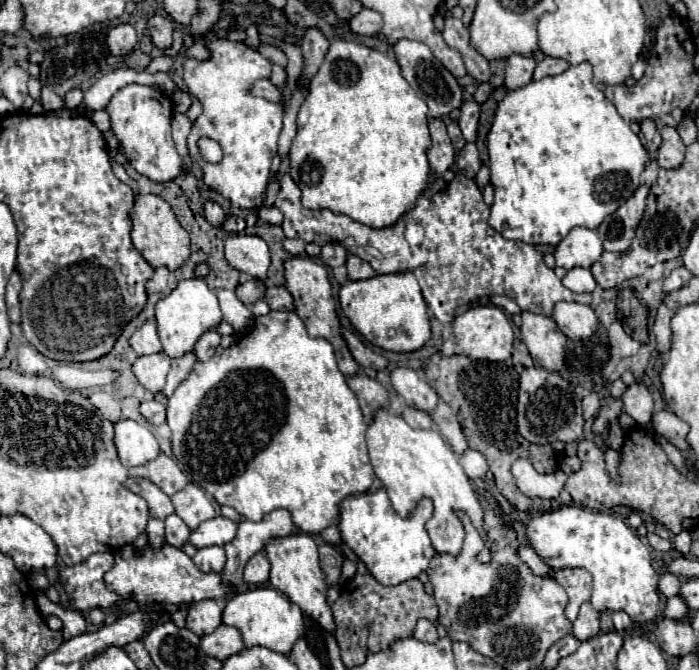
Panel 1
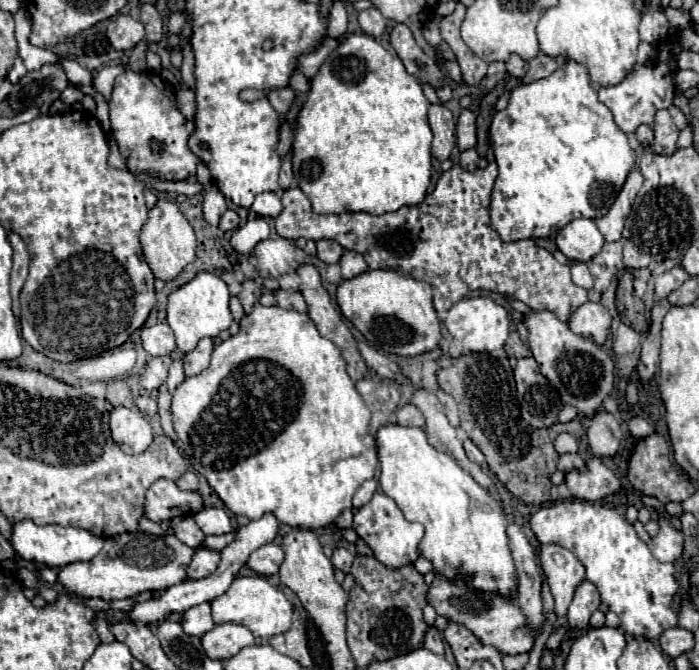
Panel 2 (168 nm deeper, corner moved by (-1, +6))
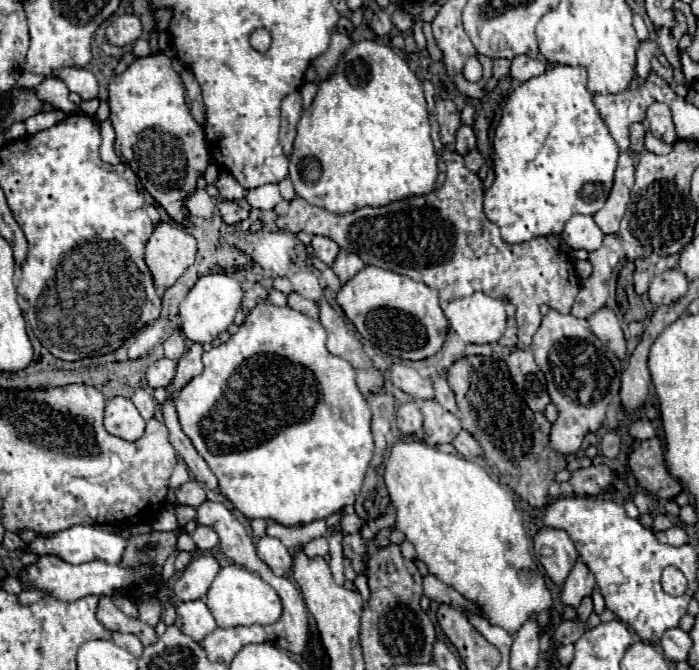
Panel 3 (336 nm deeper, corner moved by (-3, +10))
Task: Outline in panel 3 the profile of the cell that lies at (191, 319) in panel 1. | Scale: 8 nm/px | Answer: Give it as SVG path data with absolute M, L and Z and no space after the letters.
M224 273L200 277L198 283L186 295L186 299L180 303L184 335L194 343L212 343L214 339L218 339L220 333L228 331L228 327L234 323L234 315L240 309L242 295L244 295L242 285Z

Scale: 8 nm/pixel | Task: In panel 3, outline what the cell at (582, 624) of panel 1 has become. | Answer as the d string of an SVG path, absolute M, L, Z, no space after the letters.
M576 561L574 569L570 571L570 575L566 577L566 581L562 585L560 599L564 605L578 607L582 597L590 595L594 587L596 587L596 581L594 581L594 575L590 573L590 569L582 561Z

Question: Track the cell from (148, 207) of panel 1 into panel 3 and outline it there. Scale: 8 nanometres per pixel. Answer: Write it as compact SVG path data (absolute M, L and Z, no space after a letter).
M160 223L146 243L146 265L156 289L168 289L194 263L196 239L180 225Z

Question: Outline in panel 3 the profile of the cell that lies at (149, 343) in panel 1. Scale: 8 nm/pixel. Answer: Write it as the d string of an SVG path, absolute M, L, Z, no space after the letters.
M174 331L174 333L164 341L164 355L166 355L168 359L180 359L182 353L184 353L184 349L186 349L184 337L182 337L178 331Z

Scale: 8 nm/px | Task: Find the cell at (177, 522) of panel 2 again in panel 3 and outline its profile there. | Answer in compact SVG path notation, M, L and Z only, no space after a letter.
M198 525L198 527L194 529L192 539L196 541L198 549L202 549L202 551L214 549L214 547L218 545L218 541L220 541L220 539L218 539L218 535L216 535L216 531L214 531L212 527L204 527L204 525Z

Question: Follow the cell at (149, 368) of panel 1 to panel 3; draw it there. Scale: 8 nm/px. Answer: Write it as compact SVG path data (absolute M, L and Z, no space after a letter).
M158 359L156 363L152 363L146 371L146 379L148 379L148 385L152 389L156 387L168 387L174 379L174 373L176 373L176 361L174 359Z

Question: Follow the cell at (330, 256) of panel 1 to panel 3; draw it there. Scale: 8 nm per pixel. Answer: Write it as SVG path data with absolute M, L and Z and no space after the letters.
M312 237L312 249L314 249L314 257L318 257L326 265L332 265L340 251L340 247L328 237Z

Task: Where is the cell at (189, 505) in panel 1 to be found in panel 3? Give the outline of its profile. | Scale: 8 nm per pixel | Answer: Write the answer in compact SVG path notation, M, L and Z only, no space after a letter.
M180 459L180 461L178 461L178 465L176 465L176 469L174 469L174 473L172 473L172 479L169 481L169 490L166 497L169 503L175 503L174 492L176 487L180 487L182 483L186 483L188 479L190 479L190 475L188 475L188 471L186 471L186 465L184 465L184 461Z

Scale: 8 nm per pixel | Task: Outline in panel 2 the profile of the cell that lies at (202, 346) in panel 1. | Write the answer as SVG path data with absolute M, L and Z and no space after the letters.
M204 337L202 341L198 341L198 345L192 353L184 355L184 373L186 373L186 377L198 375L198 373L202 373L202 369L206 369L206 365L210 365L212 349L214 349L214 339Z

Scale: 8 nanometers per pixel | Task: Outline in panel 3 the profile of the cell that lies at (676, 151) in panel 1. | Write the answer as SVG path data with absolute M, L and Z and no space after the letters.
M652 103L648 107L646 121L648 121L648 127L650 127L654 137L662 139L664 143L676 143L678 141L678 135L674 131L674 123L672 123L672 115L670 115L668 105Z

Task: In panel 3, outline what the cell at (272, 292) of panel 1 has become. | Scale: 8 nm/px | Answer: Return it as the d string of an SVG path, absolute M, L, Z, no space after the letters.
M290 293L290 295L288 295L288 307L296 309L296 311L300 311L300 313L312 317L312 319L318 319L318 315L320 315L318 305L316 305L314 301L298 295L298 293Z

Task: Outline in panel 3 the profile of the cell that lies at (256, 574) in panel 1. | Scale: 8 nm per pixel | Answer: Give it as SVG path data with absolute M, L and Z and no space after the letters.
M262 537L262 539L258 539L256 549L258 549L258 557L260 557L278 577L284 577L284 575L290 571L290 567L292 567L292 557L290 557L288 549L280 543L280 539Z

